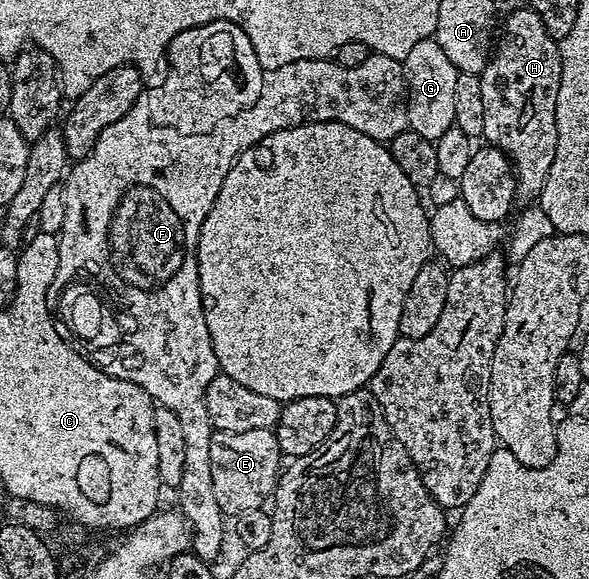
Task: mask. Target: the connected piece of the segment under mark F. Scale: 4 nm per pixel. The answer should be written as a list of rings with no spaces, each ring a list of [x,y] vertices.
[[[205,22],[200,24],[196,28],[188,28],[184,32],[180,32],[172,41],[170,42],[169,48],[166,50],[166,60],[168,63],[168,69],[166,71],[166,79],[164,84],[159,86],[152,86],[146,89],[143,89],[142,95],[138,98],[138,105],[132,107],[128,112],[128,116],[124,116],[120,120],[116,120],[116,124],[108,124],[108,128],[104,128],[104,132],[100,132],[100,136],[96,140],[96,148],[92,148],[92,152],[88,152],[88,156],[81,160],[75,161],[73,165],[69,167],[68,173],[64,178],[64,224],[62,225],[61,234],[57,235],[58,240],[58,256],[59,259],[66,260],[70,258],[68,266],[70,270],[75,270],[75,268],[86,268],[84,274],[98,274],[98,278],[104,278],[100,280],[100,288],[98,290],[118,290],[118,292],[101,292],[102,294],[118,294],[118,298],[122,298],[120,302],[126,302],[126,306],[130,310],[126,310],[124,314],[127,316],[126,320],[126,329],[130,331],[130,339],[127,339],[127,342],[130,346],[126,346],[126,350],[89,350],[86,353],[86,357],[90,359],[94,365],[100,367],[105,374],[111,374],[116,376],[120,380],[128,380],[132,384],[136,384],[140,388],[144,388],[148,393],[150,393],[151,398],[154,399],[155,403],[164,408],[168,408],[172,412],[176,412],[177,418],[180,420],[180,424],[184,431],[184,476],[180,479],[180,484],[176,487],[176,494],[178,494],[177,505],[180,507],[180,512],[185,515],[190,521],[190,530],[194,533],[194,540],[192,543],[193,553],[197,554],[198,557],[205,560],[205,562],[213,563],[215,561],[214,557],[222,550],[222,541],[226,538],[226,526],[222,521],[224,521],[224,515],[220,504],[216,501],[216,488],[212,484],[212,436],[216,433],[212,420],[208,416],[208,404],[206,403],[206,393],[208,392],[208,384],[212,384],[212,380],[217,374],[219,374],[218,361],[216,360],[216,352],[214,351],[214,345],[212,344],[212,336],[208,332],[208,324],[204,320],[204,308],[202,307],[202,293],[200,292],[200,276],[198,275],[198,241],[200,240],[200,228],[204,224],[204,216],[208,216],[208,212],[212,208],[212,204],[216,200],[216,196],[220,192],[220,184],[224,184],[225,176],[228,176],[228,172],[231,171],[232,164],[235,163],[235,160],[238,158],[239,154],[244,153],[249,146],[255,146],[257,142],[264,136],[268,136],[272,132],[280,132],[281,130],[289,130],[292,126],[303,126],[309,122],[339,122],[344,124],[348,128],[356,128],[356,132],[364,132],[364,136],[372,136],[372,140],[381,142],[383,144],[389,143],[390,139],[394,138],[400,132],[404,132],[408,128],[408,108],[406,107],[406,72],[403,66],[403,63],[397,58],[392,56],[384,56],[383,54],[376,54],[371,52],[368,56],[368,60],[364,60],[364,64],[356,64],[356,68],[347,68],[346,66],[341,66],[337,60],[327,60],[324,58],[313,58],[312,60],[296,60],[292,64],[284,64],[280,68],[275,70],[265,70],[260,64],[260,60],[256,60],[256,48],[252,48],[252,40],[247,36],[244,31],[238,27],[235,22]]]

